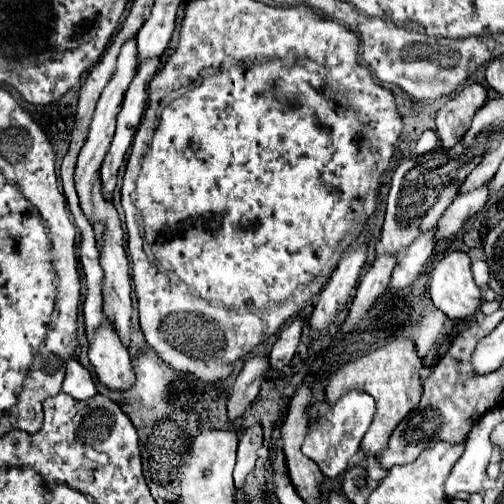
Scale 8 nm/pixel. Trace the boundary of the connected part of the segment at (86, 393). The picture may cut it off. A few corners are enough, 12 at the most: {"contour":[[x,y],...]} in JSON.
{"contour":[[67,360],[63,392],[79,402],[97,392],[93,374]]}

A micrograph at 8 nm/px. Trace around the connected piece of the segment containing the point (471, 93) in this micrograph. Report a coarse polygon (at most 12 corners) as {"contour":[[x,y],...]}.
{"contour":[[473,82],[449,98],[435,124],[443,148],[451,148],[487,100]]}

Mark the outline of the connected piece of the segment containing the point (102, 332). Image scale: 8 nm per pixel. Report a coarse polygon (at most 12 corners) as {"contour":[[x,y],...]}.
{"contour":[[107,316],[89,360],[109,388],[135,380],[129,350]]}

